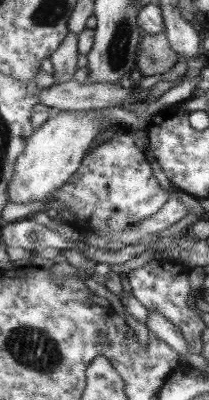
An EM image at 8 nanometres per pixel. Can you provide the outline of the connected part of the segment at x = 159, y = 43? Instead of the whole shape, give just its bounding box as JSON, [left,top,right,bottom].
[136,32,177,77]

